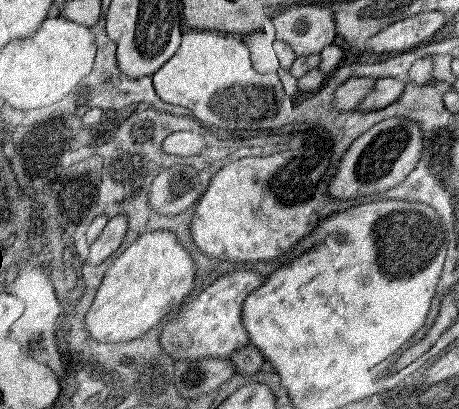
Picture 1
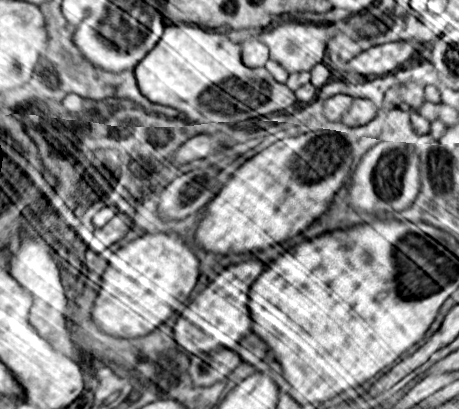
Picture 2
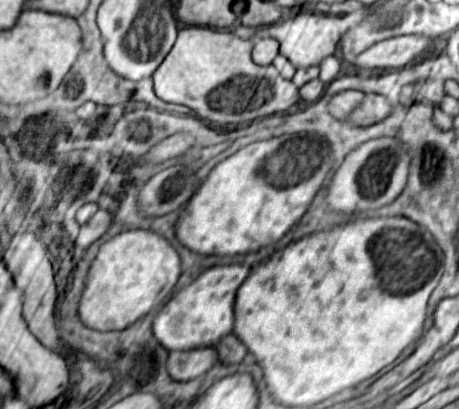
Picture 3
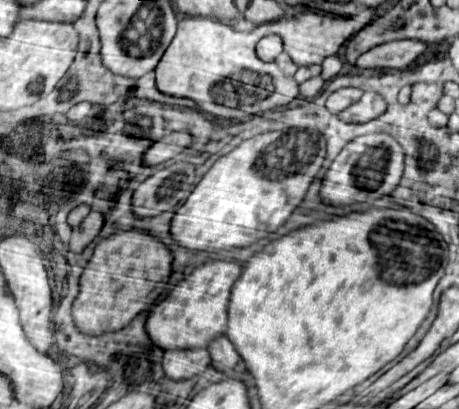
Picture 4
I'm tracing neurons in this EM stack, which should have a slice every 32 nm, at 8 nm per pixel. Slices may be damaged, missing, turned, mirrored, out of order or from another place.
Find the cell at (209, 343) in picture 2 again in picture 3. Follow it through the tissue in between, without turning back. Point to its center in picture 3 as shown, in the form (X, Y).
(203, 312)

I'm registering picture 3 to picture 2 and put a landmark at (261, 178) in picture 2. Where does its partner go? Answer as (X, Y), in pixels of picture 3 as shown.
(236, 181)

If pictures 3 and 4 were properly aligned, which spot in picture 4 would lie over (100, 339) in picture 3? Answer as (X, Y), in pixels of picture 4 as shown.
(96, 342)

